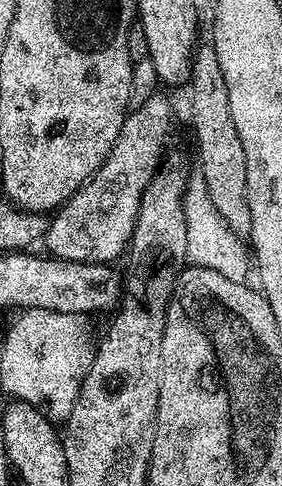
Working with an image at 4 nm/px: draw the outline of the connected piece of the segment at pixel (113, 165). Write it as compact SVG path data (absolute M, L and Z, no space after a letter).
M155 93L144 101L144 105L127 110L124 125L120 125L120 133L116 137L116 145L108 153L106 163L97 173L80 188L70 200L63 203L60 210L49 220L44 244L55 259L67 259L72 263L104 263L113 264L113 259L121 260L127 254L130 238L136 225L136 217L140 209L140 201L148 181L152 181L154 172L164 158L167 146L166 134L170 131L170 103Z

